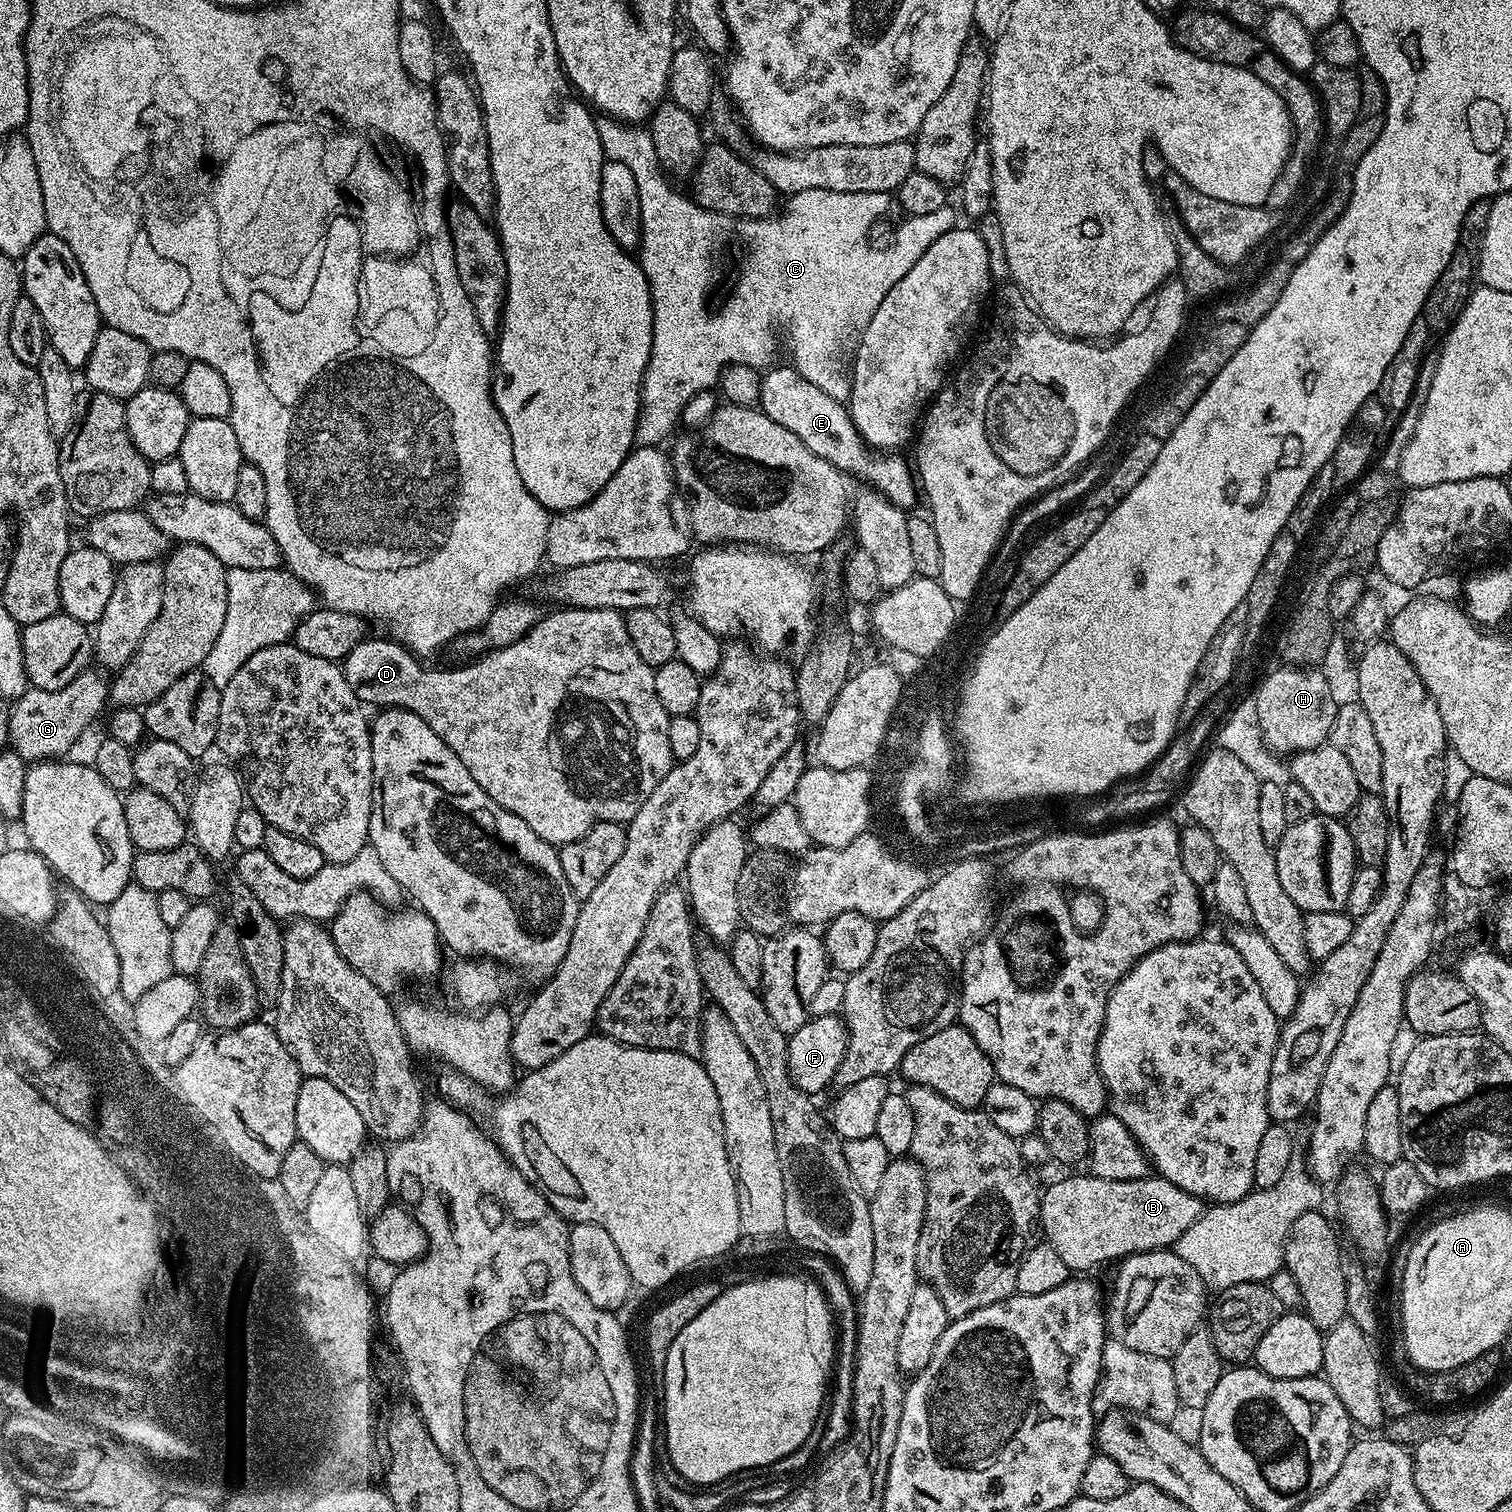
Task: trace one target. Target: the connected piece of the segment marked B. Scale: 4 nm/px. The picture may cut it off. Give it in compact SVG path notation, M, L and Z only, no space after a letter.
M1091 1174L1068 1176L1065 1180L1056 1180L1048 1189L1043 1189L1040 1198L1039 1227L1044 1228L1043 1239L1062 1257L1062 1262L1076 1274L1088 1274L1091 1268L1104 1264L1107 1260L1119 1262L1136 1252L1154 1252L1168 1250L1177 1242L1183 1241L1186 1230L1202 1211L1199 1196L1190 1194L1174 1182L1159 1174L1143 1176L1141 1180L1107 1180Z

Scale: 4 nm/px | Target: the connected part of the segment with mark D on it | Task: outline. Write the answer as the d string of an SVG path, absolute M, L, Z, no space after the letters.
M565 608L552 610L549 616L541 615L534 627L518 642L514 642L505 648L493 648L473 659L471 662L464 662L461 668L448 668L443 672L440 668L423 668L421 661L413 653L409 652L405 645L391 639L371 640L365 638L361 640L350 654L342 661L344 677L346 682L350 682L350 690L360 699L361 705L377 704L377 709L401 708L410 710L410 714L418 714L458 758L462 758L462 766L470 770L470 775L474 777L474 782L502 806L502 810L510 810L510 814L518 814L538 838L542 838L548 844L559 846L569 844L578 838L582 838L593 828L595 824L602 822L614 822L624 824L642 810L642 802L654 794L654 786L672 768L674 763L672 751L670 750L670 722L669 714L662 710L662 702L658 702L658 694L654 694L654 670L642 658L638 658L638 650L634 650L634 642L630 642L630 630L626 630L624 621L625 613L617 612L614 608L603 608L594 610L593 608Z

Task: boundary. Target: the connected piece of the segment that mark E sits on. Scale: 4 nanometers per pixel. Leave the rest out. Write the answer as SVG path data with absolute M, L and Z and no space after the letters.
M769 367L760 381L760 411L778 422L778 426L786 426L790 434L798 434L798 438L818 454L818 458L826 458L826 462L833 464L840 473L868 480L867 487L871 491L882 493L894 506L912 510L916 496L918 500L918 480L913 465L909 461L907 464L900 454L869 448L854 426L852 413L841 401L830 398L826 390L818 390L814 382L806 382L795 368L776 367Z

